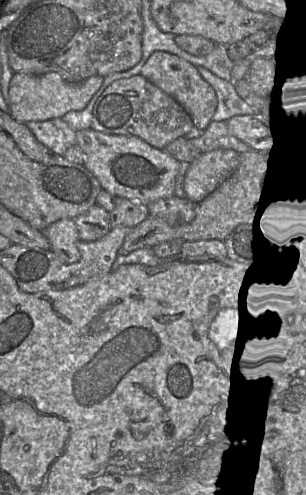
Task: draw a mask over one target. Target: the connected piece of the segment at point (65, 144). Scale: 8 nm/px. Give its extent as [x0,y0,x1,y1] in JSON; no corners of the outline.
[26,118,77,156]

